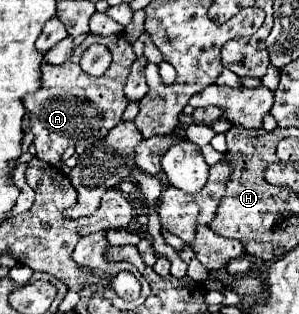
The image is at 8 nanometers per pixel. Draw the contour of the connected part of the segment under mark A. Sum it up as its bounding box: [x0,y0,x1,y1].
[21,33,137,165]

